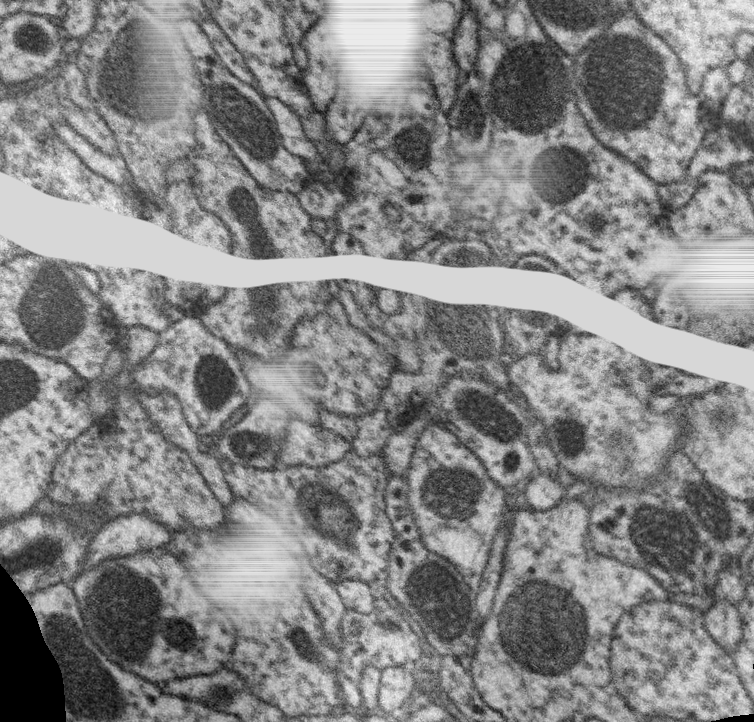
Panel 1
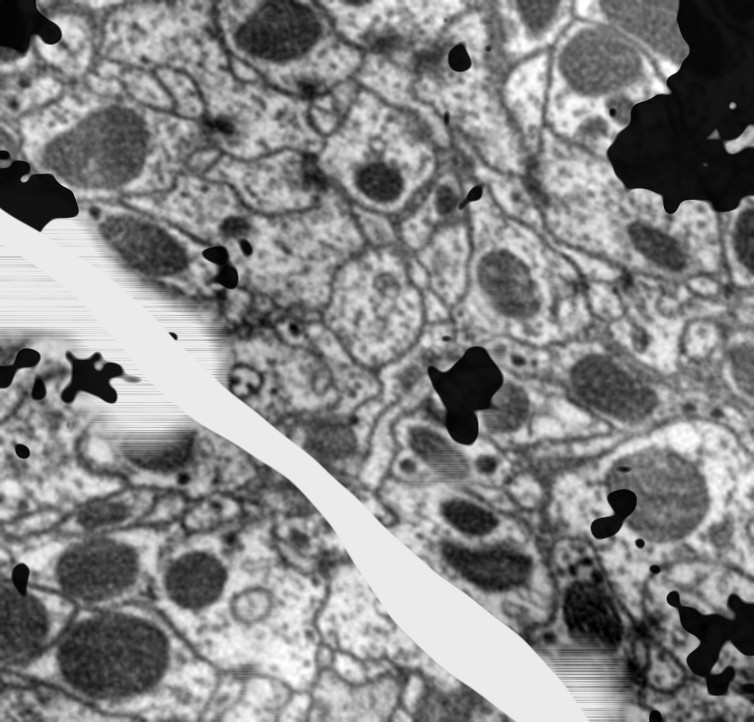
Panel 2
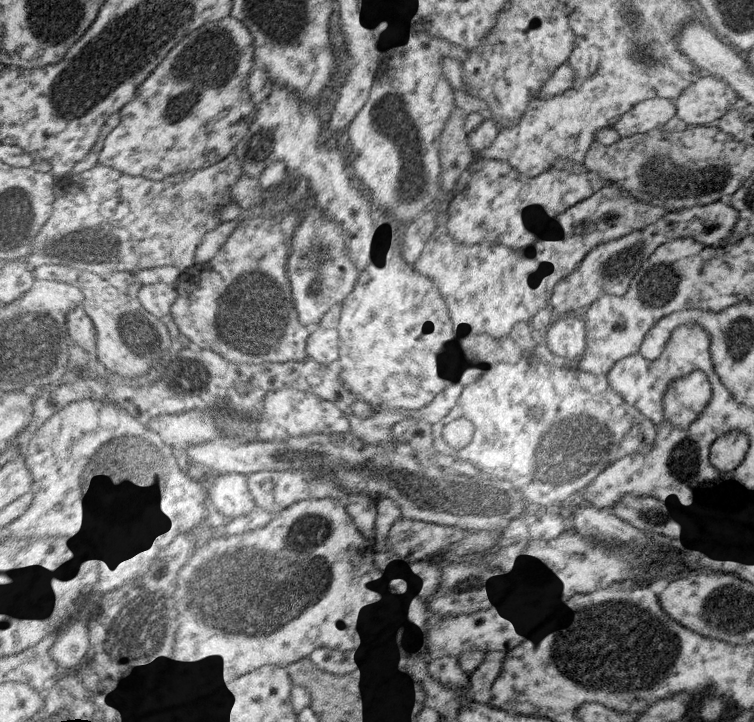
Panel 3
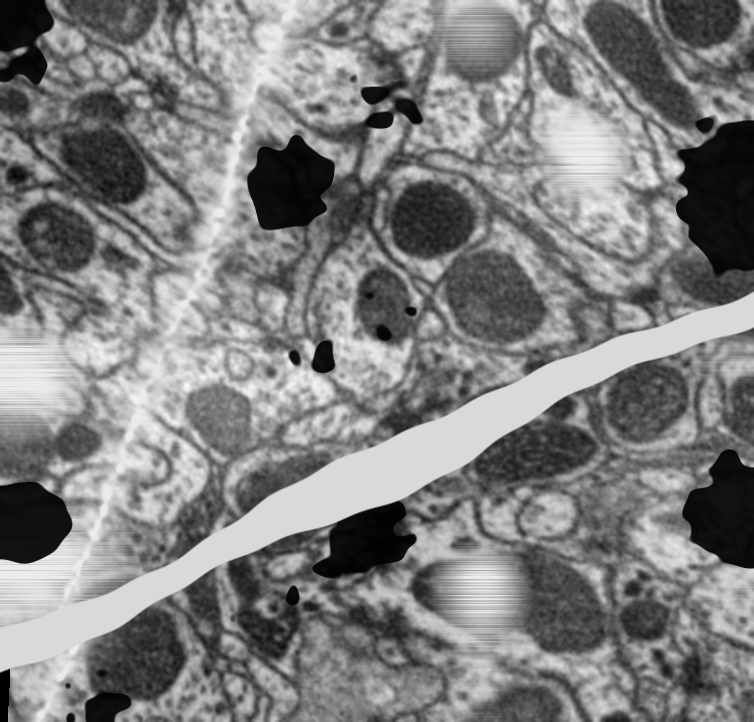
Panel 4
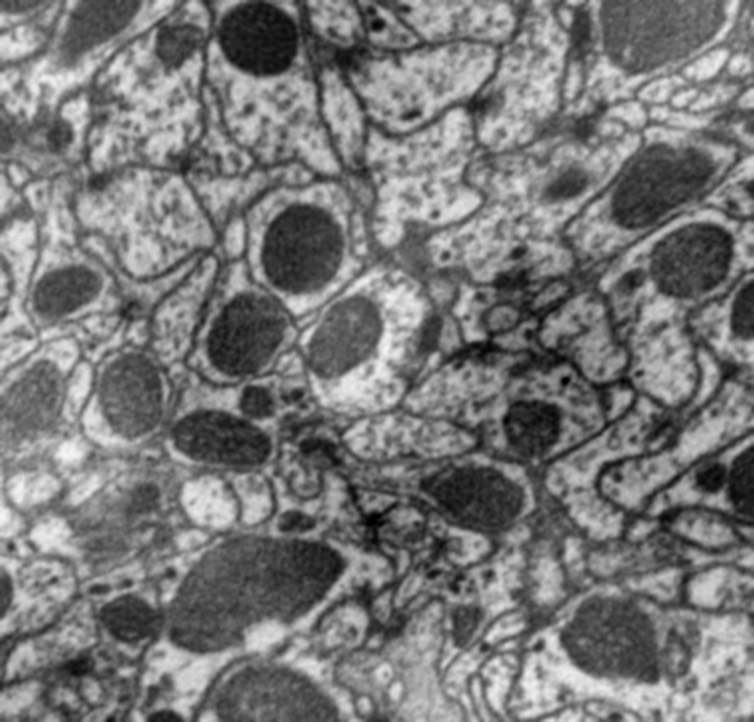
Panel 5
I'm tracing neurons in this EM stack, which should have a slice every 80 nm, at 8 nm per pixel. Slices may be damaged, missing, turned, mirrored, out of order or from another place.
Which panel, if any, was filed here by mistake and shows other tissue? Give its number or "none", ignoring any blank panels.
none

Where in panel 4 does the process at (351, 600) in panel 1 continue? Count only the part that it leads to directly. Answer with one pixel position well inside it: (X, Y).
(629, 316)

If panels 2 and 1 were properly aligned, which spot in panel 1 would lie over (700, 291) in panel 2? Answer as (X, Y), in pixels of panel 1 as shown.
(358, 692)

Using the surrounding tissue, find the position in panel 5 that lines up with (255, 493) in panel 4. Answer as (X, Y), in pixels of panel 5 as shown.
(492, 498)

